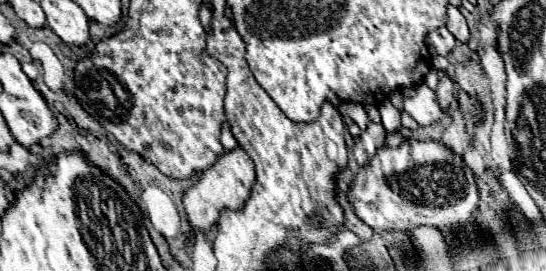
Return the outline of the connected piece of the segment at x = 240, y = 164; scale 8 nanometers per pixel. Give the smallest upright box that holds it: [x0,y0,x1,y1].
[183,145,255,231]

